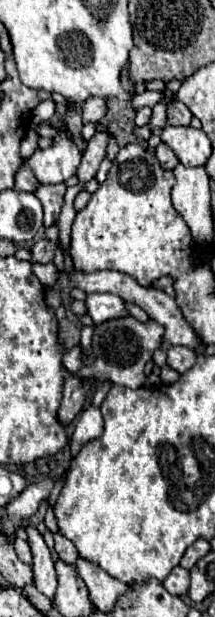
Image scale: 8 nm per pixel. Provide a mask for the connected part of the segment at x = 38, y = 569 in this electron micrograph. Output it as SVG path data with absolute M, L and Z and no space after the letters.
M27 524L25 532L27 532L27 542L29 542L31 554L33 554L33 584L37 586L37 590L41 594L45 594L47 598L53 600L55 588L57 588L57 574L55 574L55 566L51 560L49 548L33 524Z

